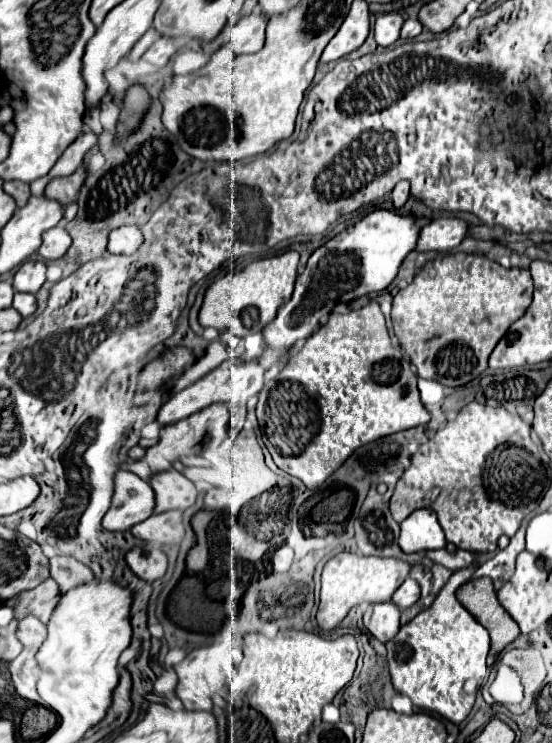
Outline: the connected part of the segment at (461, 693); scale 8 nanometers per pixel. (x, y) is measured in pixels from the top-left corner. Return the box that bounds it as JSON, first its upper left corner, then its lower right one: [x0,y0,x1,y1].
[387,566,489,724]

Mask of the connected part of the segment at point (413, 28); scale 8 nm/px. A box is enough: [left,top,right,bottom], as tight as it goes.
[401,18,423,40]

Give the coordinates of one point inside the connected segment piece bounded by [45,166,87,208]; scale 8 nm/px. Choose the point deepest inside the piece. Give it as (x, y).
(66, 189)

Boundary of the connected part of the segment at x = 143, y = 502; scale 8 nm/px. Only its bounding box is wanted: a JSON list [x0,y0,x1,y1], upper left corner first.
[103,470,153,530]

